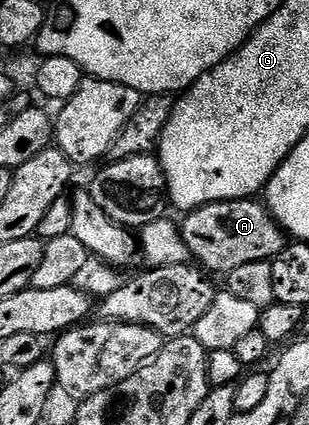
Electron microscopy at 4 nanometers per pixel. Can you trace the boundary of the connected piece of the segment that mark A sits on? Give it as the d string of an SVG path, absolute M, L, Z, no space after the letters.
M246 199L244 201L213 201L209 205L201 205L198 209L190 209L184 214L185 222L180 222L181 237L185 240L185 246L189 249L190 258L202 270L210 274L228 275L235 271L242 263L259 263L260 261L272 261L285 250L287 234L281 228L273 214L260 200Z

